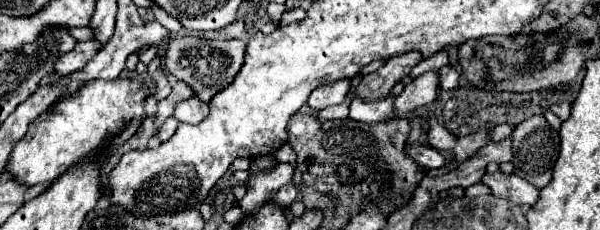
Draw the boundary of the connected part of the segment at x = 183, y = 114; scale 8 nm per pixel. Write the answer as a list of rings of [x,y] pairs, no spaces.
[[[190,97],[186,101],[180,101],[174,109],[174,117],[180,123],[190,123],[190,125],[198,125],[206,115],[208,115],[208,103],[200,101],[198,97]]]

